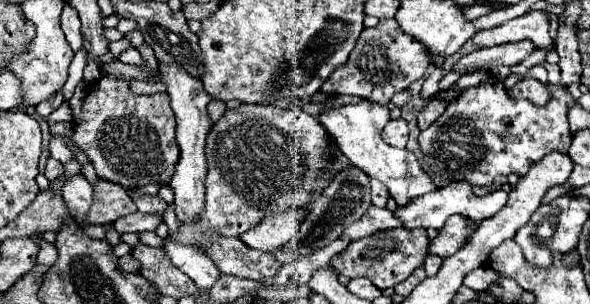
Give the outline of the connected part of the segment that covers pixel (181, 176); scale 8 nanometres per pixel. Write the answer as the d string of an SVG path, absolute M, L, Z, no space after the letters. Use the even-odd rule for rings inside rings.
M160 62L160 76L162 76L162 82L166 84L166 92L172 100L172 110L178 120L176 140L180 146L180 160L170 180L170 188L174 190L174 212L182 224L190 224L190 222L198 222L200 212L204 208L204 178L208 172L206 158L204 158L204 140L210 130L210 120L206 114L206 104L210 102L210 98L206 90L202 88L202 82L186 74L186 70L178 70L178 66Z

